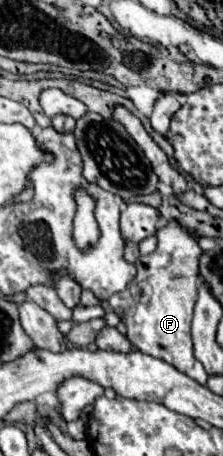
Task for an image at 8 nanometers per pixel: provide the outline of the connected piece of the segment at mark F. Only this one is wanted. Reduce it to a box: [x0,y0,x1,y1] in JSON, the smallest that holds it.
[109,222,207,382]

